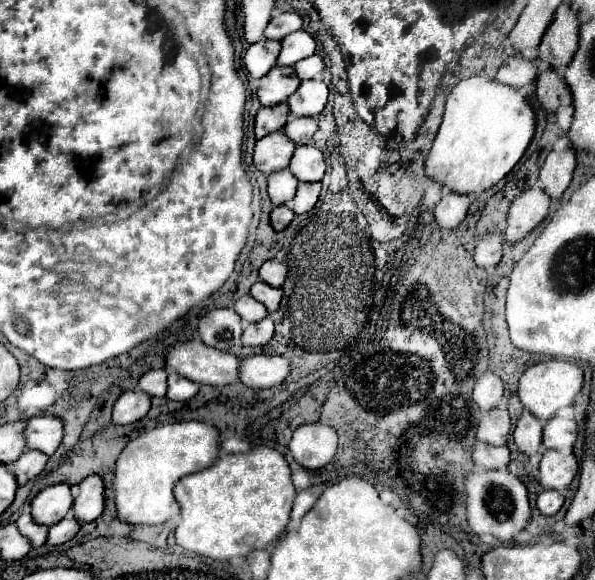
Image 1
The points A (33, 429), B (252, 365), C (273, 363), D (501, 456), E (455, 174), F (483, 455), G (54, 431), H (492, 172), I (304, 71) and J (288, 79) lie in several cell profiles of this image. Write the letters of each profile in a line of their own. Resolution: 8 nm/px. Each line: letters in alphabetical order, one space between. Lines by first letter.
A G
B C
D F
E H
I
J

